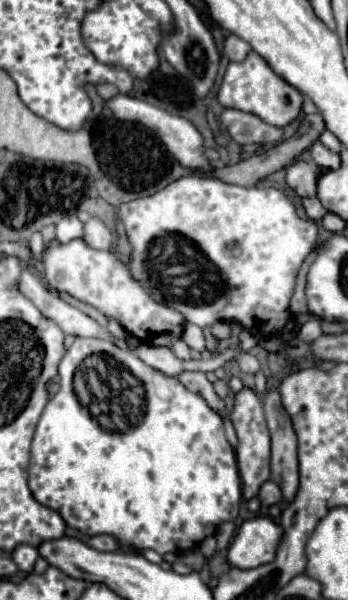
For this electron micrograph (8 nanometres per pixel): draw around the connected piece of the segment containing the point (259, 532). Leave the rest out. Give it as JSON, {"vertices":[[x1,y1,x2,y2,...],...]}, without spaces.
{"vertices":[[270,518,246,520,228,550,228,564,250,570,274,560,274,550,282,538,282,528]]}

